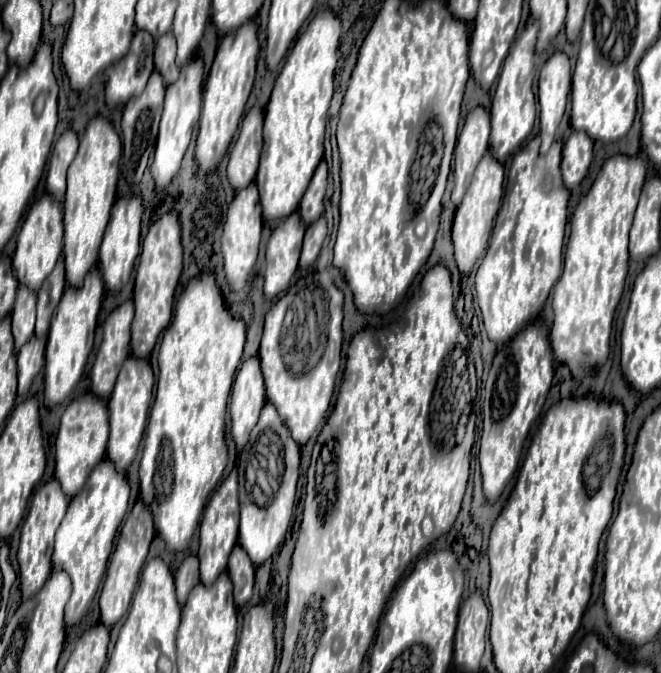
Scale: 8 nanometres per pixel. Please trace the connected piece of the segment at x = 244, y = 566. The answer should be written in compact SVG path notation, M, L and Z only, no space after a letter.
M236 544L230 558L228 558L228 576L234 584L234 602L236 606L242 606L252 596L254 586L254 566L248 558L248 554Z

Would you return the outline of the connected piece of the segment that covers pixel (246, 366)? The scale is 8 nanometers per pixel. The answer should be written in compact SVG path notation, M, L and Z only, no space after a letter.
M248 358L242 364L240 372L236 374L230 392L230 422L232 422L230 432L238 448L242 448L248 442L248 436L256 426L264 402L266 402L266 394L260 372L260 360Z

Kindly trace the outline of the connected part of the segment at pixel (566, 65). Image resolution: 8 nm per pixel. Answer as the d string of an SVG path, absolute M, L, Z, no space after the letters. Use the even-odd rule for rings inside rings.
M554 52L540 70L538 84L538 104L540 104L540 154L546 154L552 138L556 136L558 124L566 110L566 100L570 94L570 62L564 52Z

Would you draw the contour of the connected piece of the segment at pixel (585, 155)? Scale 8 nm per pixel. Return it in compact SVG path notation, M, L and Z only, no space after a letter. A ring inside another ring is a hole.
M572 132L562 148L562 180L568 190L576 188L592 162L592 140L586 134Z

